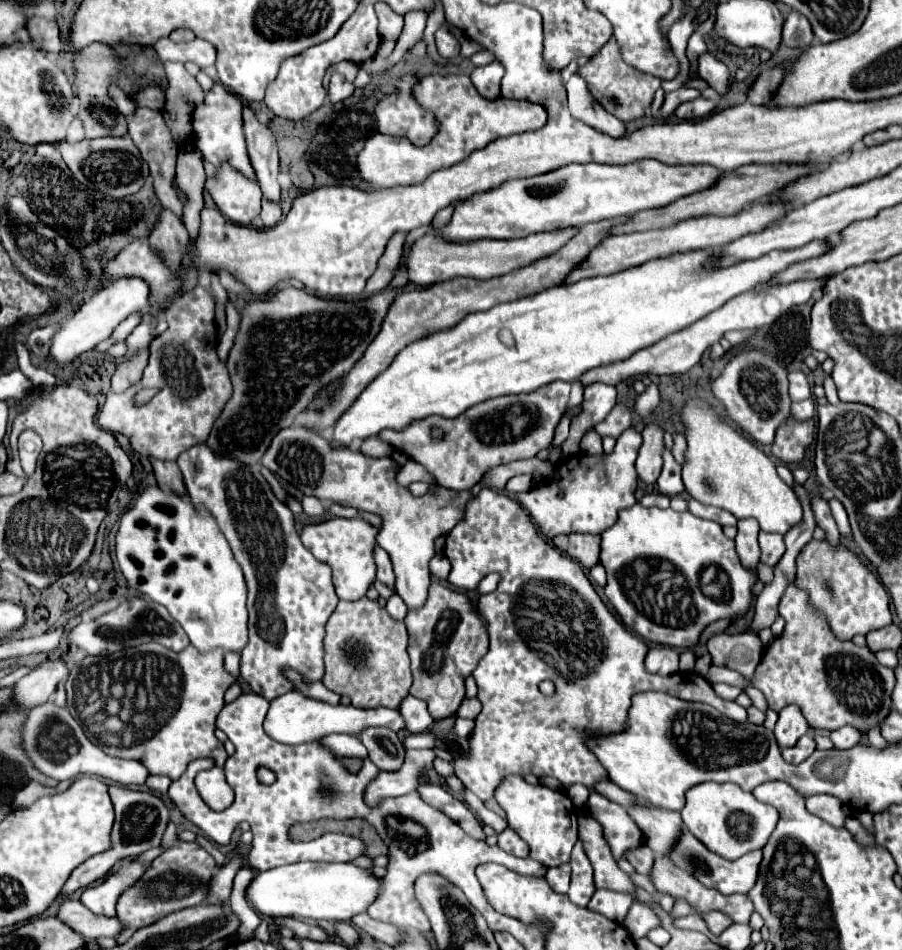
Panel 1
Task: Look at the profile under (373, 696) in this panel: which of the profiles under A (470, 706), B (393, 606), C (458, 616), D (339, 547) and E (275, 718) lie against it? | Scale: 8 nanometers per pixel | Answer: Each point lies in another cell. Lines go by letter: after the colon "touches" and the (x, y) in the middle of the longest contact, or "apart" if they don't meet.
A: apart
B: touches (391, 616)
C: touches (408, 656)
D: touches (352, 600)
E: touches (370, 708)

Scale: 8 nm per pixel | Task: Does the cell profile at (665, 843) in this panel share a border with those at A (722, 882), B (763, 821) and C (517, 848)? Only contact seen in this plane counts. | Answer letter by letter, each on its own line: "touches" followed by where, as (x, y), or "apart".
A: touches (676, 843)
B: touches (682, 820)
C: apart

